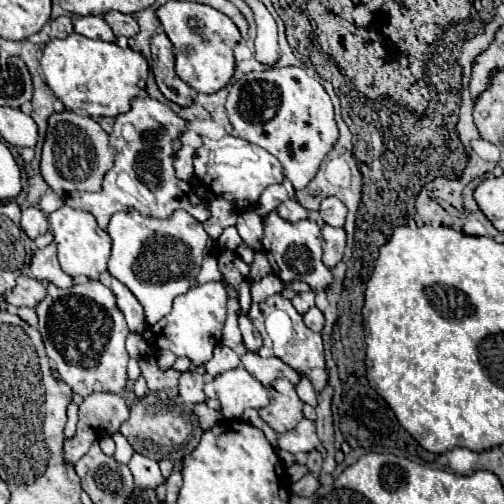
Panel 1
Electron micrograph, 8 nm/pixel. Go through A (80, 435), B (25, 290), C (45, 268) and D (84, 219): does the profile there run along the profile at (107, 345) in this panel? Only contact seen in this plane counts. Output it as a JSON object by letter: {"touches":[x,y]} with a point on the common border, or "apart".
{"A":{"touches":[102,392]},"B":{"touches":[44,297]},"C":{"touches":[60,287]},"D":{"touches":[86,279]}}

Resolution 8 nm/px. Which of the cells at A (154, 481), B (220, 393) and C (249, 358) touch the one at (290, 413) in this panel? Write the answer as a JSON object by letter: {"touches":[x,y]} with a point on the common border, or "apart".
{"A":"apart","B":{"touches":[269,399]},"C":{"touches":[279,378]}}

